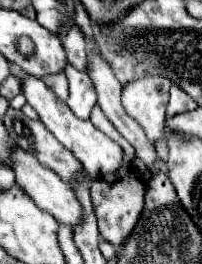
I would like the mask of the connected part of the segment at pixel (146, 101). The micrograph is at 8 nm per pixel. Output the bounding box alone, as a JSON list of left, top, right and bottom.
[123,73,171,143]

